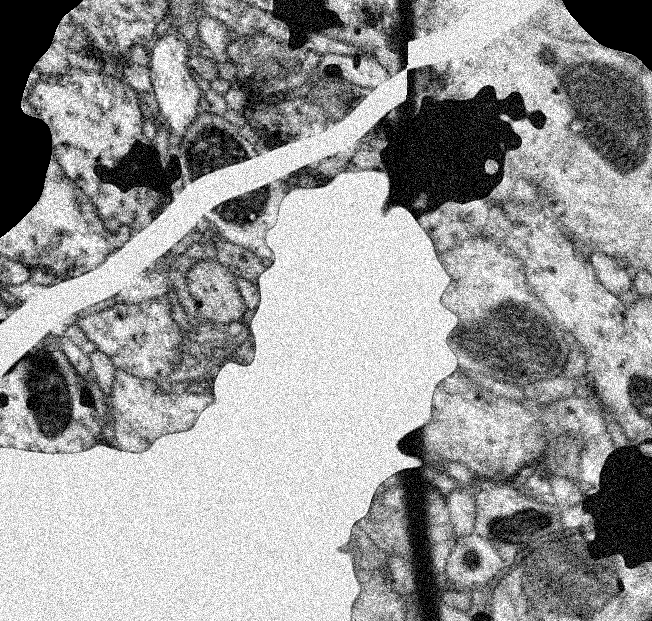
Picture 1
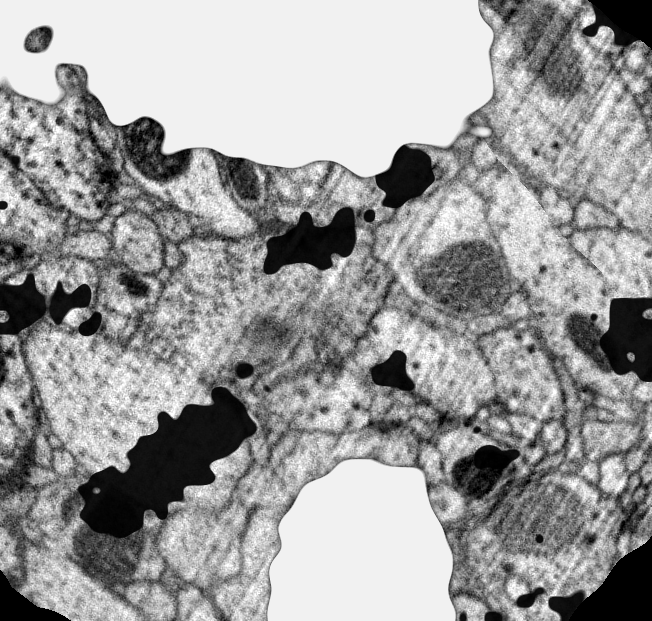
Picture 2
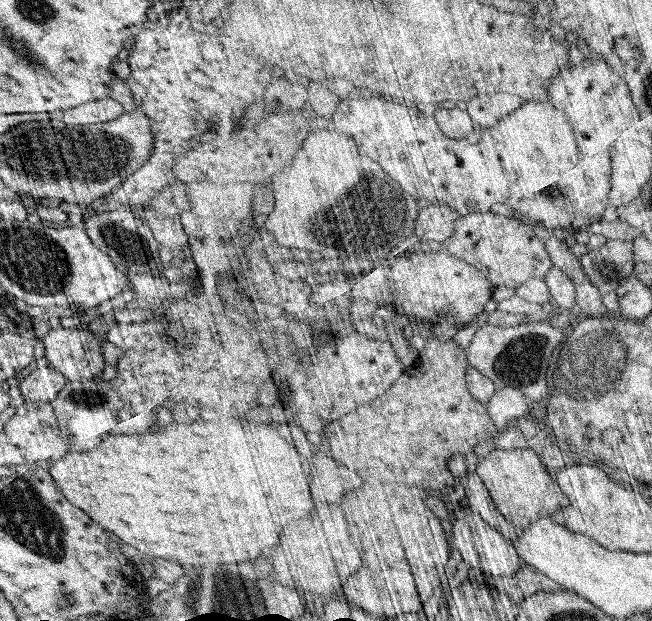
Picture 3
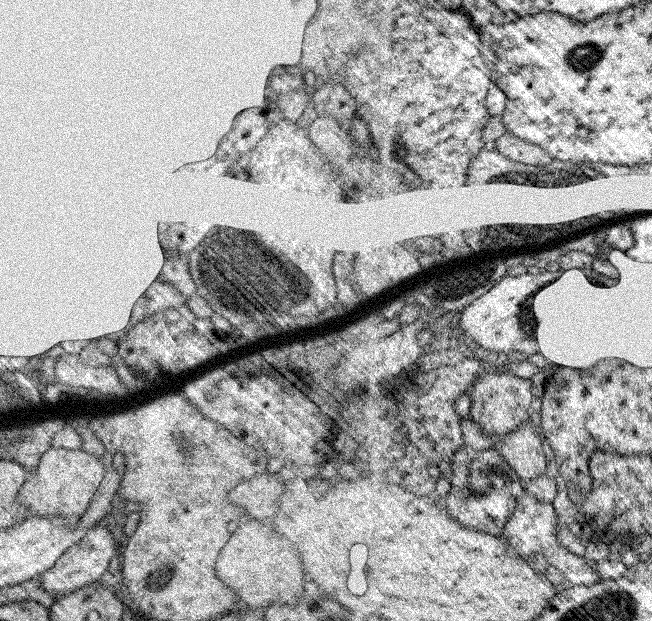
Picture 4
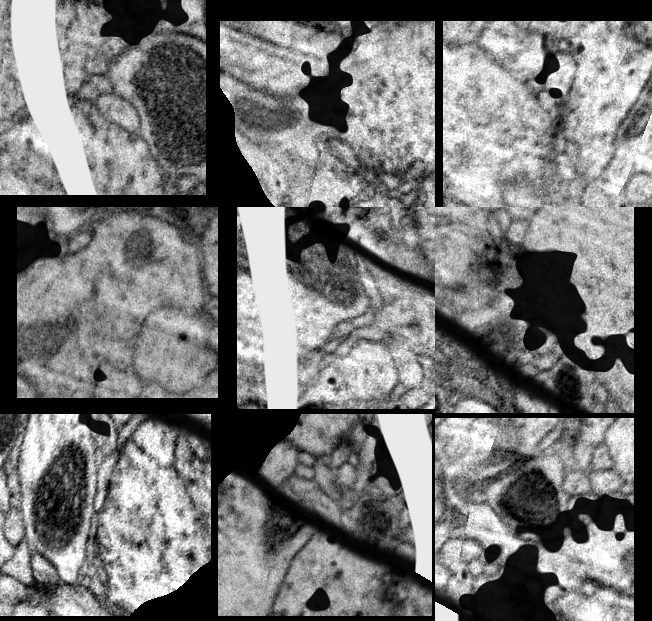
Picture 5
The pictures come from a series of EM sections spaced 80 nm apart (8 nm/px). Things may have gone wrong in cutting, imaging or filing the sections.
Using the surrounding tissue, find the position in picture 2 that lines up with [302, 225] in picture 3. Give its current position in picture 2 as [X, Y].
[400, 245]

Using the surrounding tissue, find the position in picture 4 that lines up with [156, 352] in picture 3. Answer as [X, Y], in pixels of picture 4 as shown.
[418, 395]

